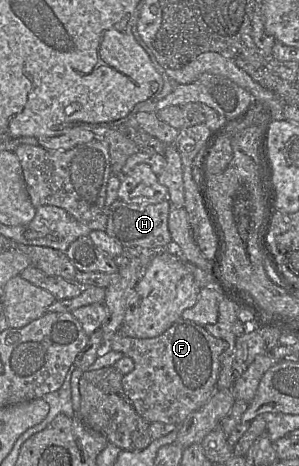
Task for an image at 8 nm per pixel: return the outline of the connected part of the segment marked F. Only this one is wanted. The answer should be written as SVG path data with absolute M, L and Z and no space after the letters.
M179 318L163 334L153 338L133 338L117 331L107 348L134 361L134 369L123 375L122 387L135 411L149 423L180 425L217 390L220 356L228 343L212 336L204 326Z

